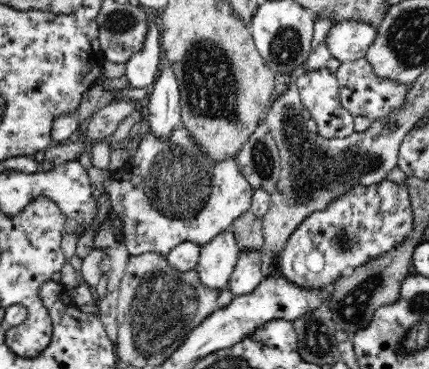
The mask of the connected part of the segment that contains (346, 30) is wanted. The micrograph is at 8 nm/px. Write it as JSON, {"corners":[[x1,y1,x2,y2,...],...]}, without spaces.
{"corners":[[340,20,328,34,328,49,334,58,351,61,366,57,378,37,378,27,358,20]]}

